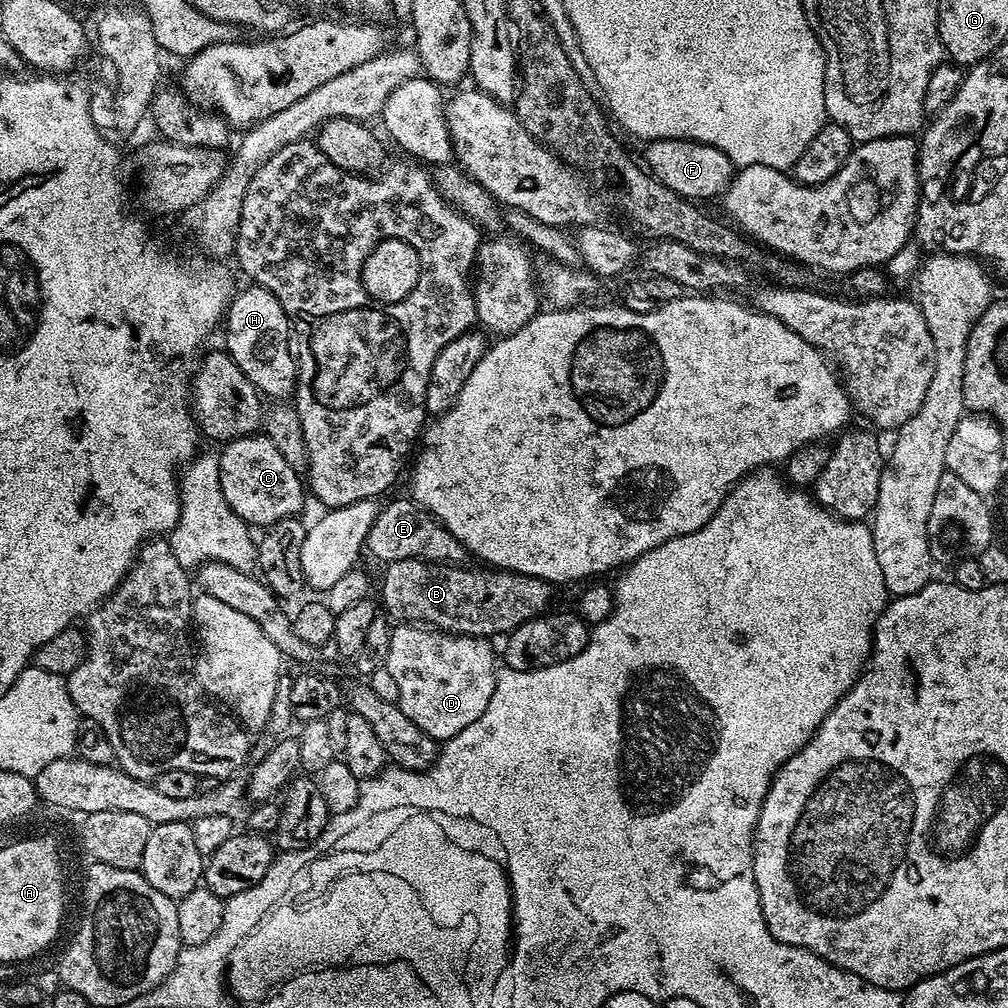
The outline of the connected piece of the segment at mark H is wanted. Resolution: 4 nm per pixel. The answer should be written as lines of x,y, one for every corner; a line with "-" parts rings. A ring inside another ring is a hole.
259,286
247,287
241,292
239,289
231,297
226,313
228,337
225,338
223,347
257,392
265,397
291,397
296,391
298,365
288,349
288,315
284,313
280,300
270,294
270,290

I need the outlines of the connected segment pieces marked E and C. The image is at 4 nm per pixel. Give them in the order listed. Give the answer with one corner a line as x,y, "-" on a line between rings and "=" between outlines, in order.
411,499
392,500
381,507
374,526
370,526
366,541
367,551
373,552
378,559
384,560
385,565
399,560
430,560
445,564
463,565
464,559
469,559
469,552
464,549
462,542
446,530
446,526
434,519
426,509
=
253,434
251,436
240,436
237,440
227,441
223,445
224,449
219,449
218,455
220,457
220,481
222,482
222,494
226,498
226,502
233,510
236,511
242,517
243,520
249,526
257,526
256,524
262,524
261,526
269,526
276,524
279,520
290,519
292,517
299,517
300,511
304,508
304,496
306,497
306,484
302,479
301,473
294,470
294,466
290,466
290,462
286,462
286,458
282,458
282,450
278,450
278,446
274,446
274,442
270,442
270,438
263,434

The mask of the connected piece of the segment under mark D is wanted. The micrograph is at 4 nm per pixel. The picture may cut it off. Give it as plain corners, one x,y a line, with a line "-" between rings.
404,622
393,627
386,666
398,686
398,703
402,714
406,714
406,718
410,718
418,730
430,734
430,738
438,742
454,738
454,734
466,730
470,722
478,722
478,718
486,714
486,706
490,706
498,675
498,652
492,649
492,644
491,639
482,636
441,632
415,622

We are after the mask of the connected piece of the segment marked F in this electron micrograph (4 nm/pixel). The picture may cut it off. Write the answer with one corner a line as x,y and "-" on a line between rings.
654,140
647,148
647,171
680,196
701,196
704,200
711,196
719,197
726,191
734,175
734,165
725,152
709,144
700,144
697,140

